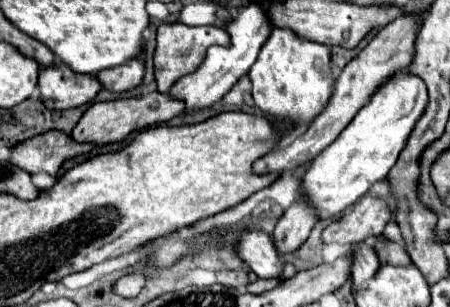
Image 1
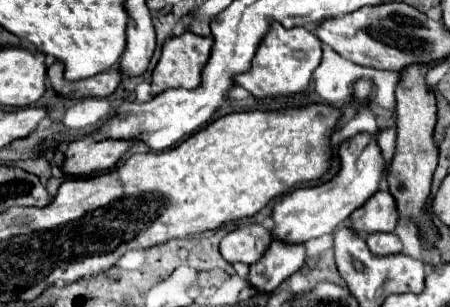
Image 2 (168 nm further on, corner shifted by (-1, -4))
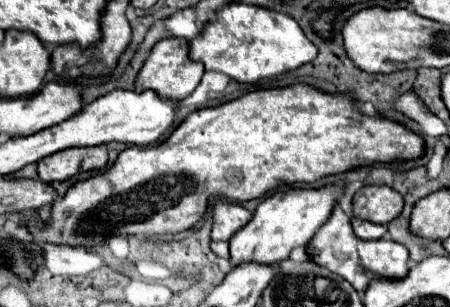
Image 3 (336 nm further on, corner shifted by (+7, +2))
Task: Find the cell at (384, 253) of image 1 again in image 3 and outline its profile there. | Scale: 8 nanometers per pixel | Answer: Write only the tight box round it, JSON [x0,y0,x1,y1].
[352,218,388,240]

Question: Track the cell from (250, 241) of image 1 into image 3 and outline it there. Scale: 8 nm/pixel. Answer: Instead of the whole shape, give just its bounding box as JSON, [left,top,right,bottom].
[212,200,252,242]

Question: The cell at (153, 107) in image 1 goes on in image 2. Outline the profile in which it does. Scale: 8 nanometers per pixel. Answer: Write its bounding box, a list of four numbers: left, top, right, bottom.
[64,138,132,176]

